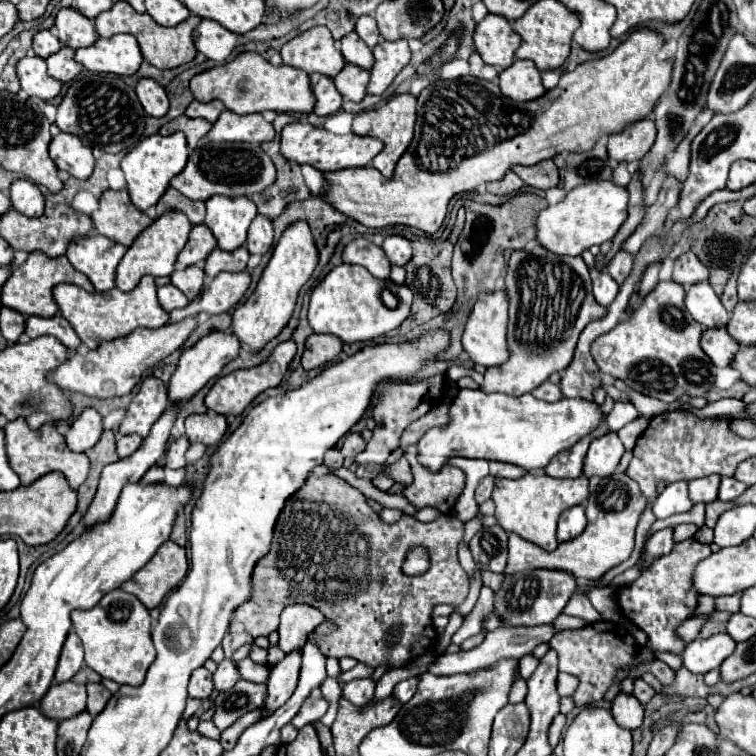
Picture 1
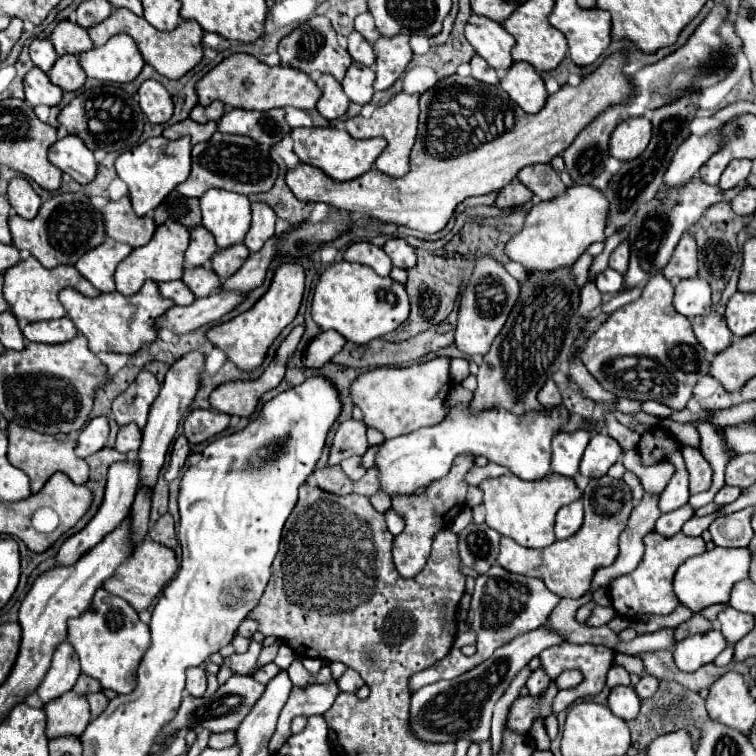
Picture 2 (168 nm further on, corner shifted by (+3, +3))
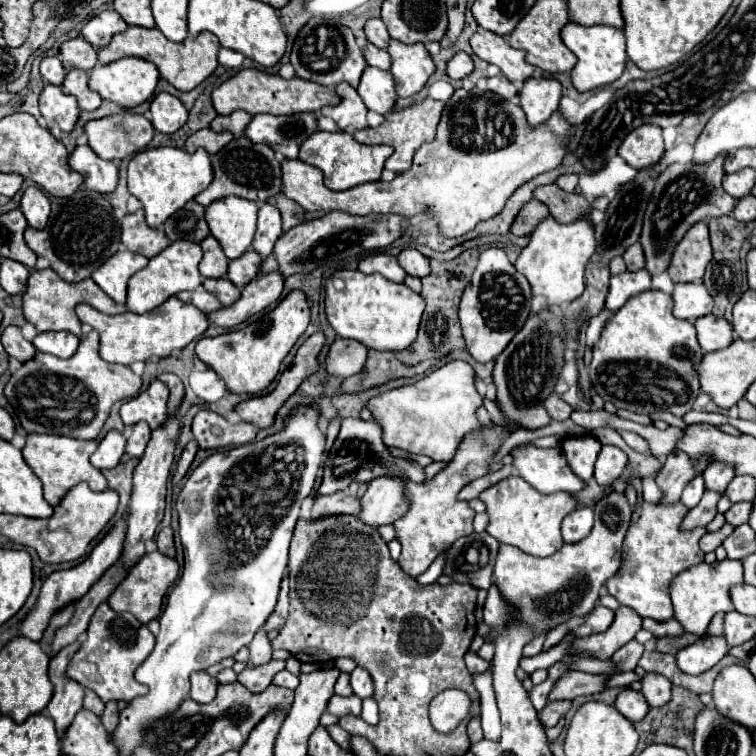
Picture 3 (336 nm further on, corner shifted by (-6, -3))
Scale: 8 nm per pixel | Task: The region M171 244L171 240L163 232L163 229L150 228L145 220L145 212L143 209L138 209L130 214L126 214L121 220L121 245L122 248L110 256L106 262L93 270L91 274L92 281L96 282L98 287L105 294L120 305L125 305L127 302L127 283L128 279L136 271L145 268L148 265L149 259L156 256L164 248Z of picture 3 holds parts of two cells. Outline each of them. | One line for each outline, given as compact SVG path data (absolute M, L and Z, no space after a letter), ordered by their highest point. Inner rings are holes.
M138 209L126 214L121 220L122 248L131 250L150 259L171 244L163 229L150 228L145 220L145 212Z
M121 248L114 256L110 256L106 262L93 270L91 279L113 302L125 305L128 279L136 271L145 268L148 262L146 256Z

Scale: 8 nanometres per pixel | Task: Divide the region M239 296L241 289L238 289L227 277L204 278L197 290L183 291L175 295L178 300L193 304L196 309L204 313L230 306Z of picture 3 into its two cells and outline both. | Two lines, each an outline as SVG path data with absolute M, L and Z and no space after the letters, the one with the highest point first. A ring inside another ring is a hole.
M227 277L204 278L201 287L205 288L210 294L213 294L222 304L222 307L230 306L241 296L241 289L238 289Z
M199 287L194 291L183 291L175 295L178 300L193 304L196 309L201 310L204 313L213 312L213 310L219 310L222 307L219 300L210 294L205 288Z

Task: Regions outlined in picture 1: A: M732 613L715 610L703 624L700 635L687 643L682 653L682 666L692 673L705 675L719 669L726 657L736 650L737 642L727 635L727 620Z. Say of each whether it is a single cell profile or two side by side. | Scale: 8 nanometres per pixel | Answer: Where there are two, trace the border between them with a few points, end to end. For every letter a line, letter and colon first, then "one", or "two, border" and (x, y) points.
A: two, border (726, 632), (718, 632), (707, 637), (698, 636)

